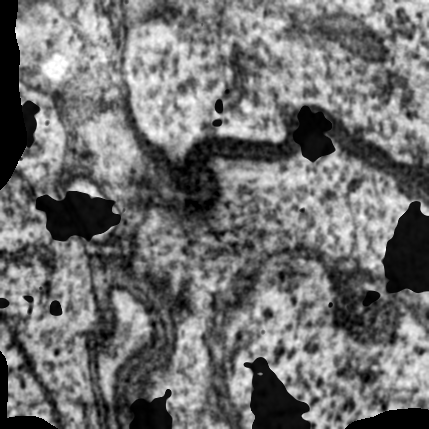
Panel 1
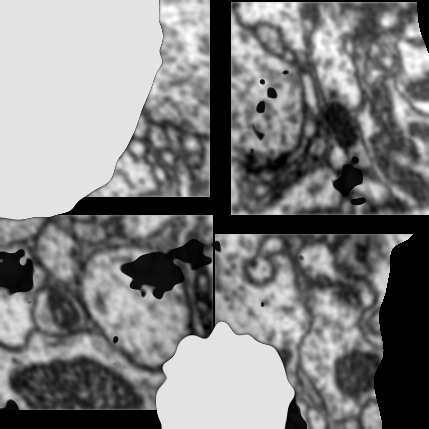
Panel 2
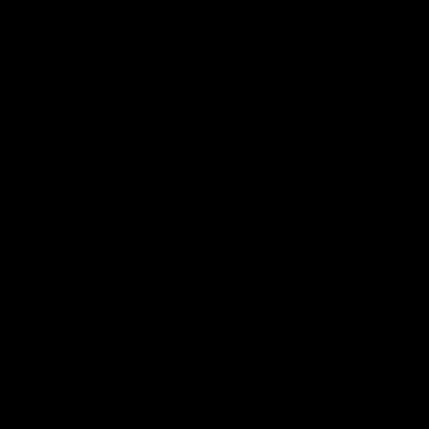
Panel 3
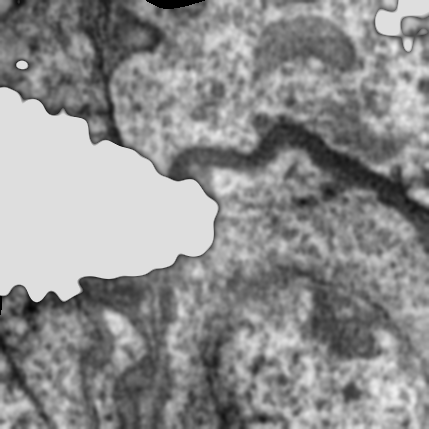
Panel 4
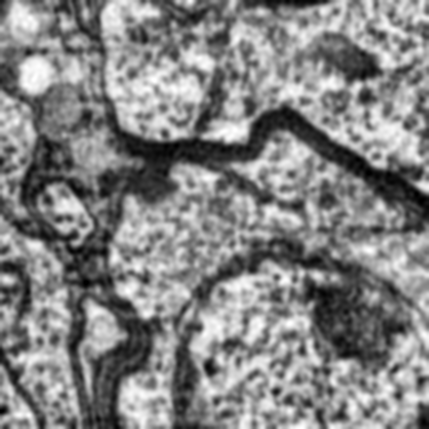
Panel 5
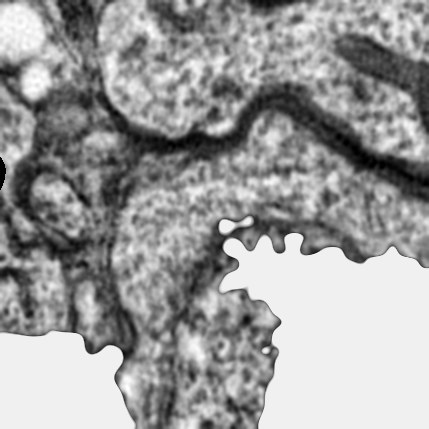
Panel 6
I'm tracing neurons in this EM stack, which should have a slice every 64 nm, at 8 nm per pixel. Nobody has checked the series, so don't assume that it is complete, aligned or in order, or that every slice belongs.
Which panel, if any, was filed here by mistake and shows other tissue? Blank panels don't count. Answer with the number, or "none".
2

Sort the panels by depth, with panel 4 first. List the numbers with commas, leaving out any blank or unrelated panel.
4, 1, 5, 6

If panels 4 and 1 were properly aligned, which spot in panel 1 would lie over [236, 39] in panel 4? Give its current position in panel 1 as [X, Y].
[255, 20]

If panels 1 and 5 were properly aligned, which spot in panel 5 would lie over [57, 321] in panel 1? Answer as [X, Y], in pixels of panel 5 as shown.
[42, 335]

